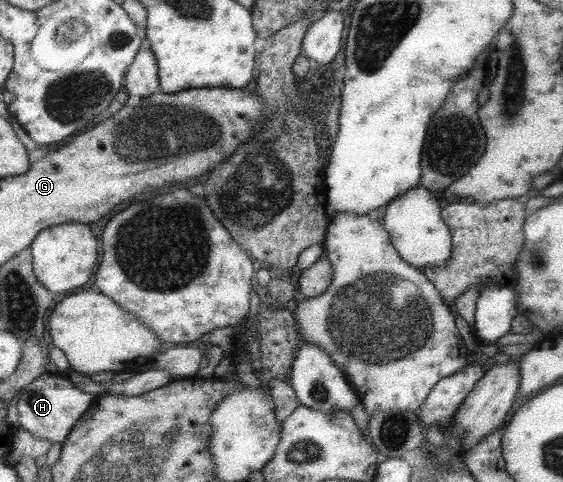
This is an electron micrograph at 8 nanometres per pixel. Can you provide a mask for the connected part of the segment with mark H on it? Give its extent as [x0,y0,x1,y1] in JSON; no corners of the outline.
[18,374,92,445]

